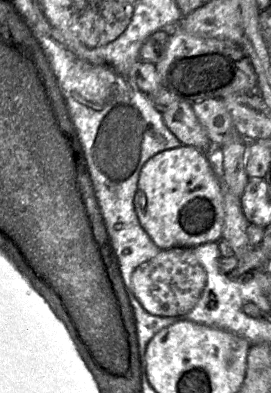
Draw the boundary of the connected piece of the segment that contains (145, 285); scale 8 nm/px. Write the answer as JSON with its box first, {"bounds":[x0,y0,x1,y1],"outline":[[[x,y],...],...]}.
{"bounds":[131,247,206,317],"outline":[[[174,247],[159,252],[139,265],[131,277],[132,292],[142,307],[153,315],[174,317],[191,311],[206,285],[206,272],[193,247]]]}

